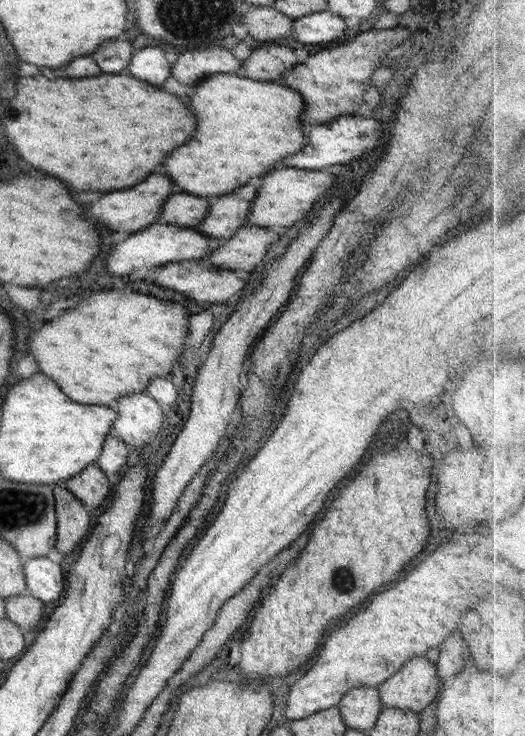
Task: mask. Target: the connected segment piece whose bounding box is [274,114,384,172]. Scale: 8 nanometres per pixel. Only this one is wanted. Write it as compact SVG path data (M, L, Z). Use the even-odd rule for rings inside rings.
M354 114L339 116L329 123L322 124L322 126L306 126L304 134L308 138L308 146L302 152L296 152L294 156L286 156L282 162L278 162L274 166L274 170L280 166L290 166L290 168L302 168L308 172L322 171L325 168L330 169L330 166L334 166L334 164L358 160L358 157L366 153L366 148L372 150L371 148L383 141L382 132L384 130L382 130L382 124L378 120Z

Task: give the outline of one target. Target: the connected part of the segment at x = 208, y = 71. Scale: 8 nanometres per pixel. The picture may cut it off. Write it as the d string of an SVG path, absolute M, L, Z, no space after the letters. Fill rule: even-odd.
M217 43L204 50L192 50L178 56L178 60L172 64L172 76L178 82L190 84L198 78L204 78L218 74L236 74L244 76L242 61L238 60L230 49L220 48ZM200 74L200 76L198 76Z

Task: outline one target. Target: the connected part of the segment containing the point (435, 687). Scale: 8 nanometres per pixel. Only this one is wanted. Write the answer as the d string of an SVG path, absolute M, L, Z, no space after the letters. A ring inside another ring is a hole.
M414 656L377 690L382 708L394 707L420 714L440 694L442 684L434 662L426 656Z

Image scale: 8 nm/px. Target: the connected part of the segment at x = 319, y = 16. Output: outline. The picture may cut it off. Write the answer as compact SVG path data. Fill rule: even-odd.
M326 10L294 19L293 35L298 42L313 46L320 42L336 42L347 32L341 16Z

